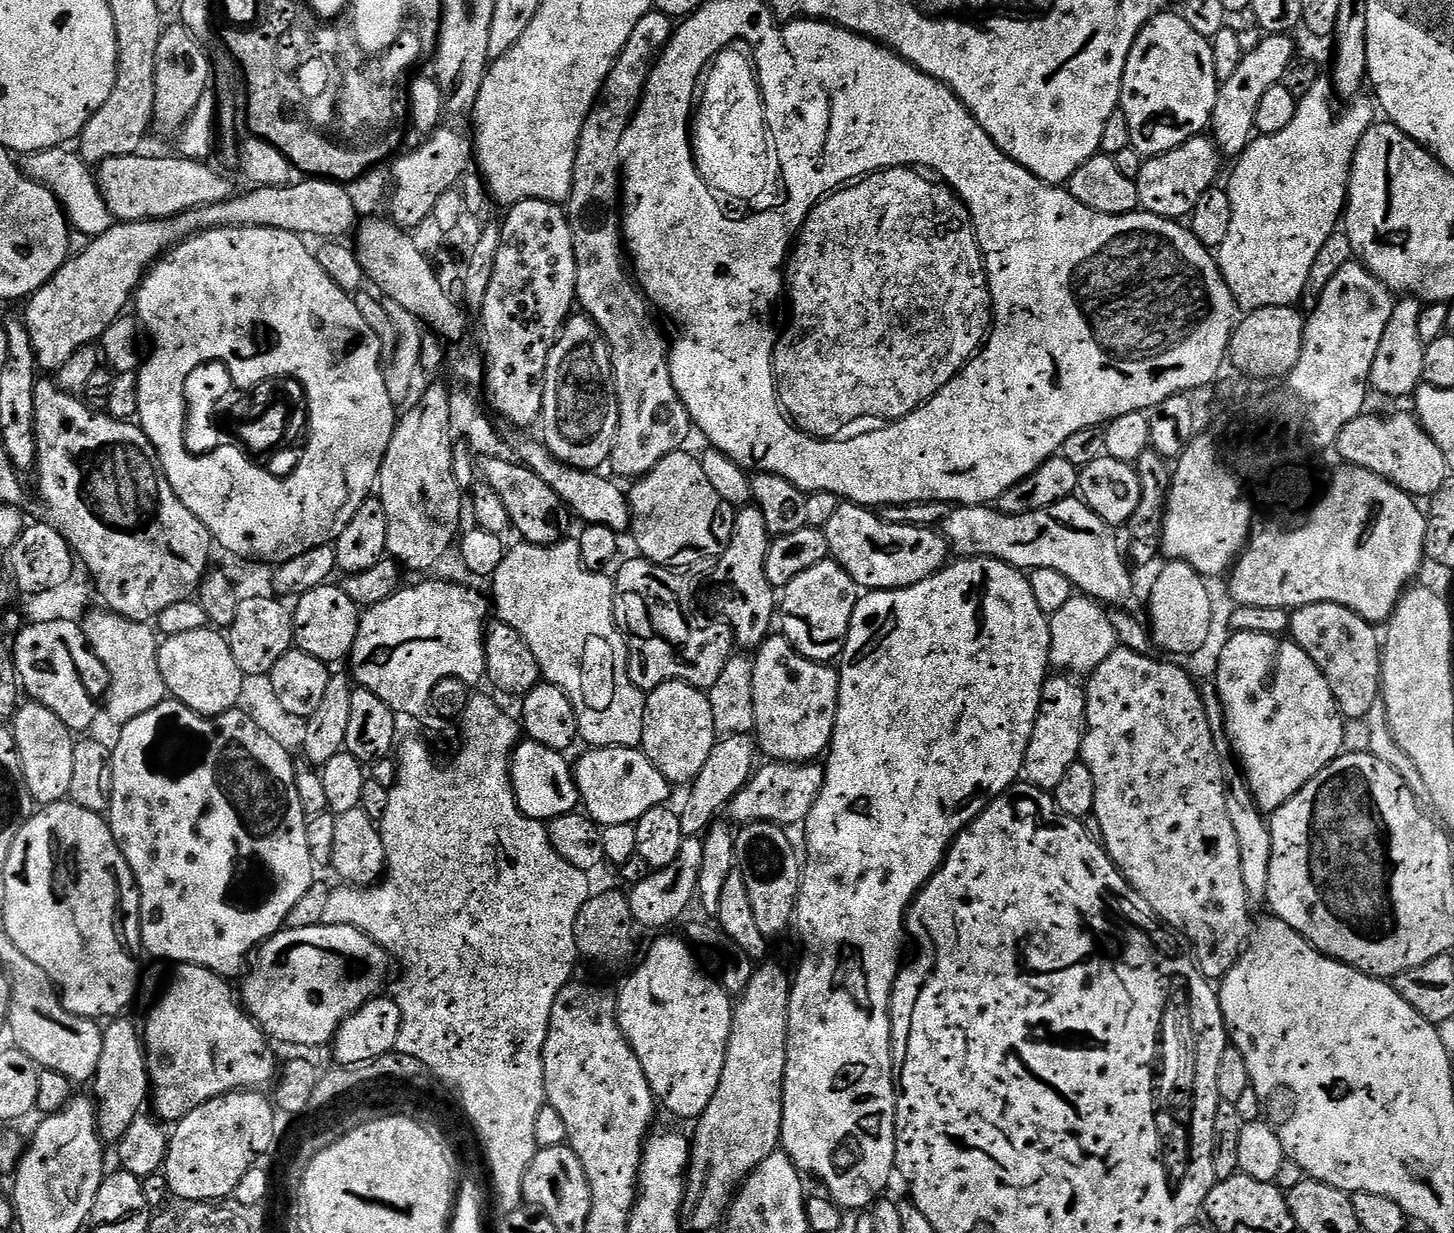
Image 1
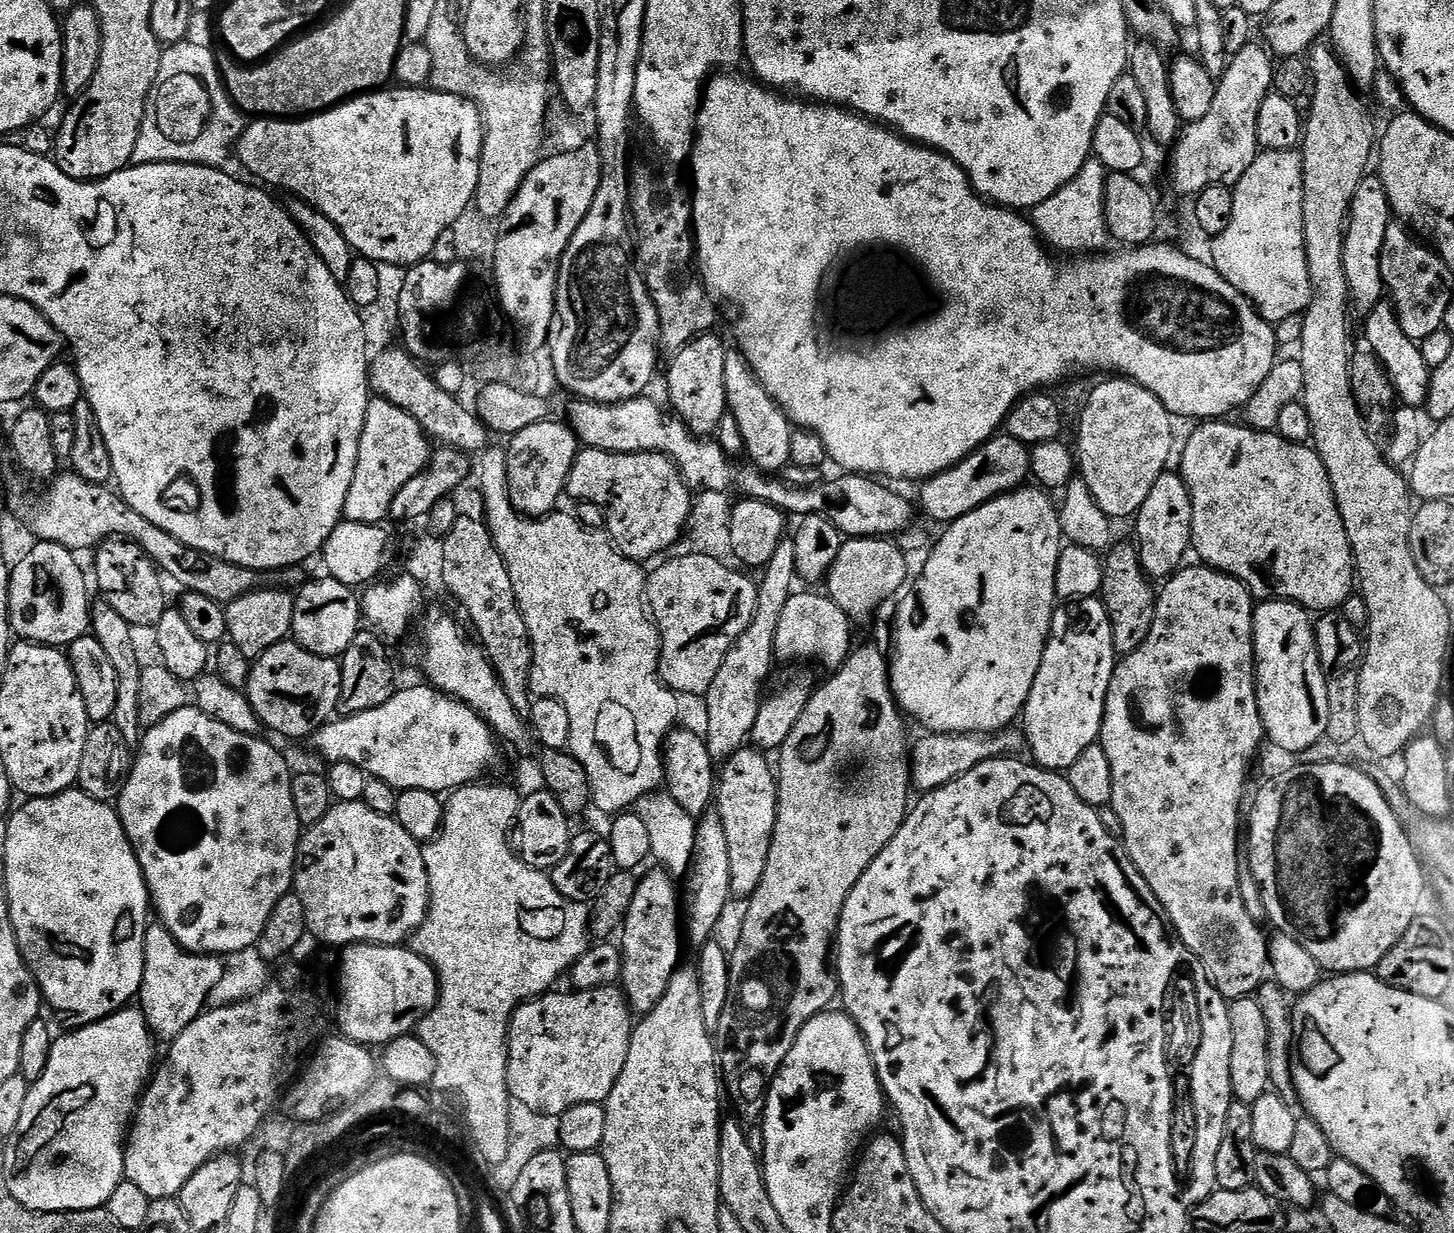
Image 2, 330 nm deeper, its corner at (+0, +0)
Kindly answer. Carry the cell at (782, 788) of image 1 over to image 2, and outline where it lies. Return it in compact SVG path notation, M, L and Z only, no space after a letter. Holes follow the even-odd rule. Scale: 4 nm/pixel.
M1011 726L1001 732L928 732L920 741L913 743L910 748L910 767L912 769L912 788L921 792L932 792L936 788L954 782L962 774L974 770L987 760L1012 758L1026 748L1023 731Z

